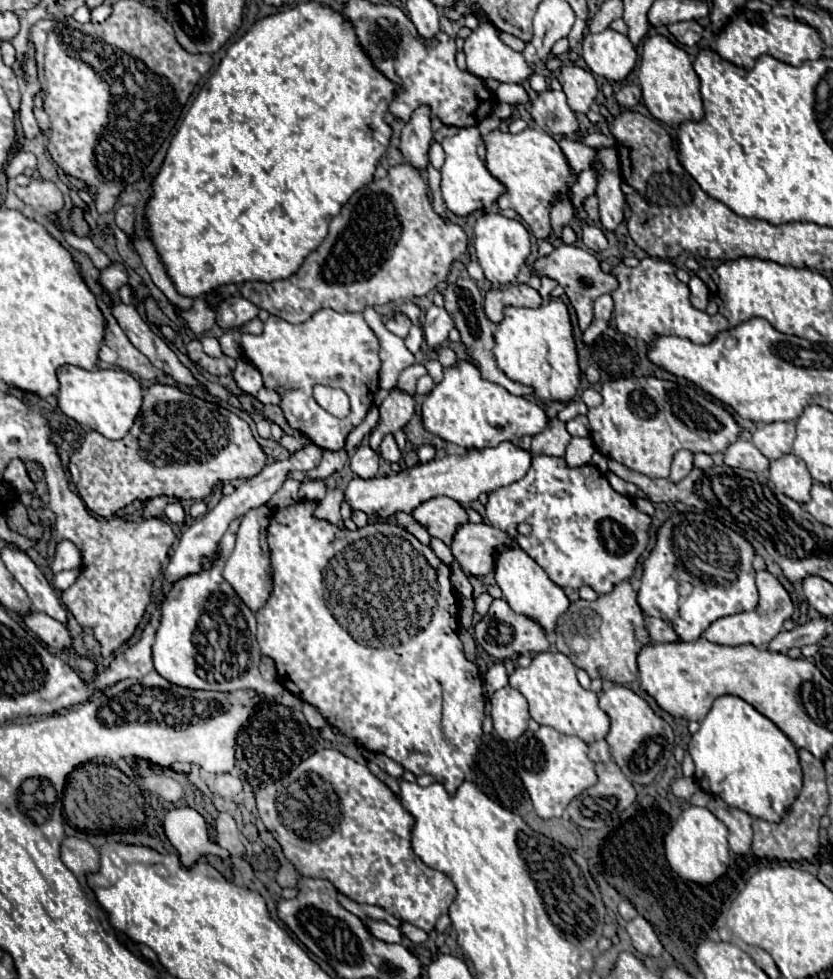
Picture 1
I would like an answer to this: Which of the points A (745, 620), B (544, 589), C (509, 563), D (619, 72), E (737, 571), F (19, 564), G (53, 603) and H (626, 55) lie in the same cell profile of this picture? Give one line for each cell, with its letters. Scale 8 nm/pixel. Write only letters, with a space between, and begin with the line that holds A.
A
B C
D H
E
F G

